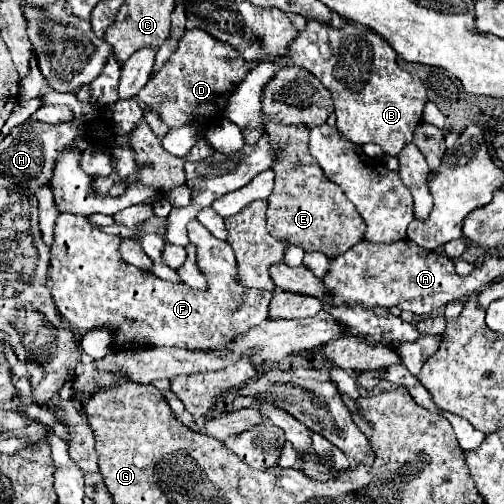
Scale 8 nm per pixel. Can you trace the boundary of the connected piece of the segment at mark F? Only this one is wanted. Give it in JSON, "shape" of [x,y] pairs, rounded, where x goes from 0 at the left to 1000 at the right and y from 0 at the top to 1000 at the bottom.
{"shape":[[[117,425],[101,484],[101,583],[117,623],[161,659],[216,651],[228,690],[450,690],[474,663],[530,635],[538,579],[482,571],[466,556],[470,532],[458,488],[415,464],[395,437],[371,444],[371,468],[391,488],[395,532],[415,556],[411,579],[323,560],[300,548],[300,540],[236,516],[236,472],[185,452],[165,429]]]}

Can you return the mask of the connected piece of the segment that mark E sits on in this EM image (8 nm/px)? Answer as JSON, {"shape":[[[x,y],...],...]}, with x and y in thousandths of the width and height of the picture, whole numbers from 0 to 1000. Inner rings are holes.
{"shape":[[[530,246],[530,270],[546,298],[546,373],[534,389],[530,413],[530,456],[554,476],[569,476],[601,492],[605,500],[641,500],[665,512],[720,476],[720,433],[708,425],[700,405],[681,381],[657,365],[641,337],[609,310],[609,254],[577,254],[562,246]]]}

